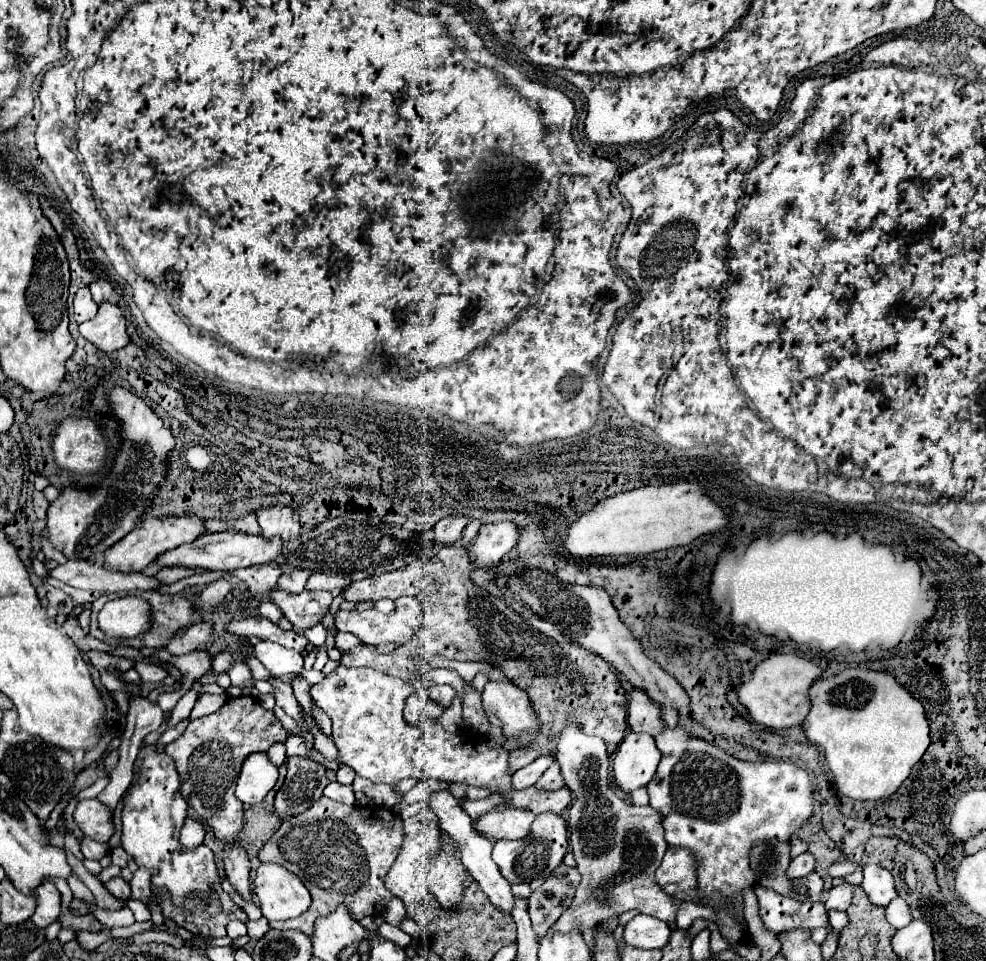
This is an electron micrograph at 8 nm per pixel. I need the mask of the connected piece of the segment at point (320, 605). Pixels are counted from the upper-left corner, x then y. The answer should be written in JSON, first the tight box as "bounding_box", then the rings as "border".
{"bounding_box":[271,590,333,634],"border":[[[283,590],[271,592],[271,600],[283,610],[285,618],[293,624],[293,632],[305,634],[315,624],[321,624],[333,602],[331,592],[309,592],[287,594]]]}

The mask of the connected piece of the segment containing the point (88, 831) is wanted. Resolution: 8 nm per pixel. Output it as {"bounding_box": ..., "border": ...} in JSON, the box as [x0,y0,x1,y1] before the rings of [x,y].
{"bounding_box":[73,798,115,842],"border":[[[97,798],[81,800],[73,812],[73,822],[83,832],[83,836],[89,836],[97,842],[109,842],[115,832],[111,812],[107,812],[107,808],[103,808]]]}

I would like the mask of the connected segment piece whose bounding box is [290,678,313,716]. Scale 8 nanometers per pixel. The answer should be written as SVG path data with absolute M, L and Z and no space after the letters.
M294 678L291 687L298 702L312 716L312 697L310 695L311 685L304 678Z

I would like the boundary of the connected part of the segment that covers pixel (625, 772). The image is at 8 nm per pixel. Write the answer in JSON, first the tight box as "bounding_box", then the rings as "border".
{"bounding_box":[613,732,661,792],"border":[[[629,732],[613,754],[615,782],[623,792],[643,788],[655,776],[661,752],[651,736]]]}

